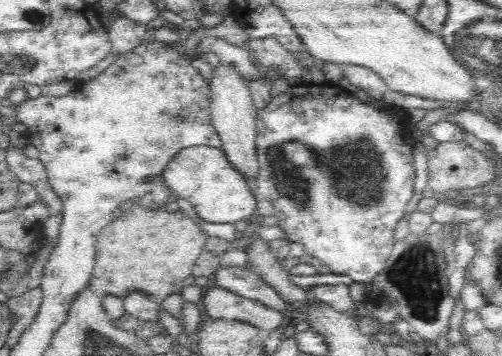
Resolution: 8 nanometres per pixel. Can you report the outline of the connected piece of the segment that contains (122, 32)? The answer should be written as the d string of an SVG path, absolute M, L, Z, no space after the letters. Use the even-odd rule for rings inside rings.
M117 17L112 23L112 29L108 31L111 45L109 54L98 65L82 73L77 82L83 83L95 79L98 75L104 73L120 55L134 51L144 41L148 27L148 25L132 23L123 17Z

